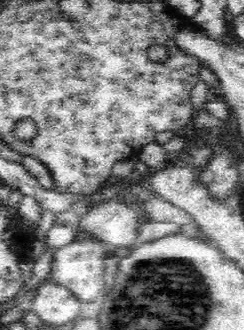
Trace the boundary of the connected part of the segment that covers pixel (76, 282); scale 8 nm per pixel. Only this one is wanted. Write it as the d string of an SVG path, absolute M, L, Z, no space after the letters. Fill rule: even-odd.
M97 239L85 242L73 241L67 246L54 250L53 262L48 274L52 282L66 286L81 302L98 302L103 298L105 278L103 277L105 264L103 259L109 247Z

